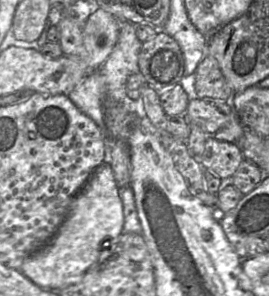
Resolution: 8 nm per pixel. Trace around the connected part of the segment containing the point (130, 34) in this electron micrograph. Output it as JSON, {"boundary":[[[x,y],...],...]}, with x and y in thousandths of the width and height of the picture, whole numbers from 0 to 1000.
{"boundary":[[[450,74],[439,142],[398,203],[353,240],[338,243],[257,318],[260,338],[372,432],[401,476],[387,399],[383,351],[390,338],[431,348],[472,348],[480,331],[468,318],[468,277],[487,250],[517,243],[513,199],[528,142],[502,108],[502,84],[487,74]]]}

